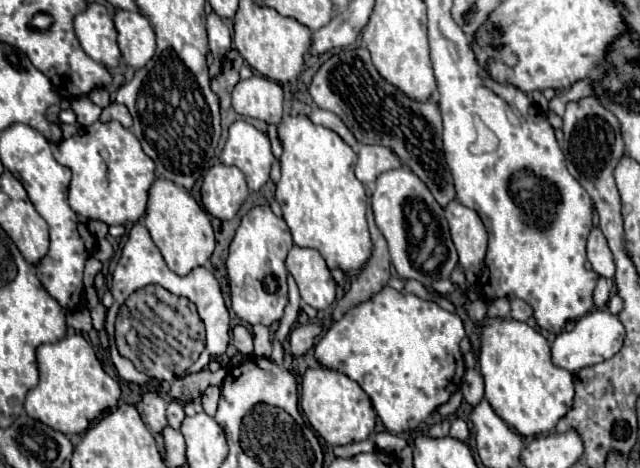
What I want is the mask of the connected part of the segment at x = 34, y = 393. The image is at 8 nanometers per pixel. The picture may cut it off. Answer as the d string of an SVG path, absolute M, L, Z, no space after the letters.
M67 334L55 344L39 346L37 364L39 384L29 390L25 410L31 418L45 422L53 430L61 430L65 436L83 434L103 410L117 406L121 398L119 382L105 374L95 351L79 334Z

